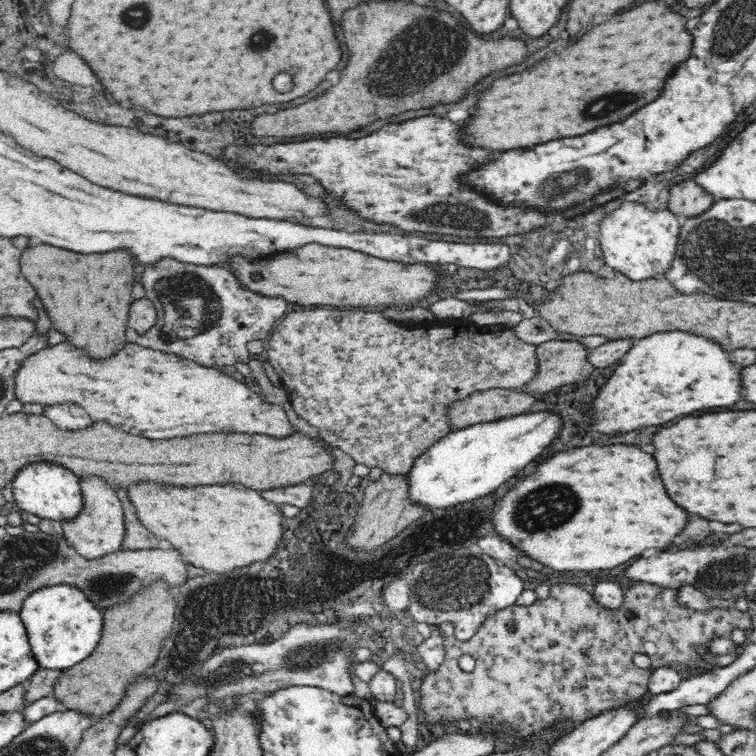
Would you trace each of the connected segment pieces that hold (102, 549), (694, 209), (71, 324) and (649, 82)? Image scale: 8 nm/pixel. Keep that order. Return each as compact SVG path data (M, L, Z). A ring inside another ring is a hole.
M82 474L78 478L80 484L80 512L72 518L62 518L60 526L64 536L70 544L86 558L101 558L110 552L121 548L122 536L124 536L124 519L122 502L116 496L114 488L106 482L102 476Z
M684 180L676 183L669 191L669 210L681 219L698 217L716 201L696 181Z
M34 240L31 244L22 248L22 252L19 254L19 264L25 279L30 282L32 287L34 287L37 296L42 298L42 302L44 302L44 306L46 306L46 310L48 310L50 318L52 318L52 320L56 320L56 322L54 322L56 330L62 330L64 334L72 336L72 338L70 338L70 342L72 342L72 344L76 344L76 346L80 346L80 348L86 348L86 350L88 350L92 356L96 356L96 358L106 358L106 356L112 356L112 352L116 352L116 350L120 350L120 348L122 348L120 344L124 344L124 342L126 342L126 340L124 340L124 330L126 330L126 320L128 320L128 306L130 306L133 301L133 299L130 298L130 294L132 294L132 286L135 285L136 281L134 280L136 276L134 268L136 268L136 264L138 264L138 262L136 262L136 256L134 256L128 248L120 248L120 250L114 250L114 252L102 252L102 254L78 254L78 252L66 252L64 248L56 248L56 246L42 244L39 240Z
M656 2L642 4L626 14L614 16L610 22L602 22L590 28L576 44L566 48L566 60L562 54L554 54L546 58L550 68L544 68L538 62L518 74L496 78L478 96L476 114L472 114L462 124L460 142L464 146L488 150L528 148L534 142L540 144L560 136L578 136L598 126L622 120L632 110L644 106L648 100L654 100L658 96L672 68L676 68L678 62L688 58L688 48L690 48L690 34L684 30L684 18L680 14L674 14L658 6Z

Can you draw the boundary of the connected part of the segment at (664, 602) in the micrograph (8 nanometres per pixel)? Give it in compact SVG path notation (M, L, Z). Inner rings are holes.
M634 578L629 579L630 582L626 584L626 592L624 592L623 603L616 609L604 608L600 606L596 602L596 599L592 598L590 593L584 590L584 588L580 588L580 586L576 586L576 584L564 584L564 582L562 582L562 584L550 586L549 596L544 599L537 599L533 604L530 604L530 606L514 604L512 606L500 608L500 610L496 610L496 612L489 612L484 616L484 620L480 620L480 622L476 624L472 636L468 636L466 640L460 640L455 635L455 630L458 629L455 628L455 622L443 623L445 644L444 662L437 673L434 673L433 675L428 674L424 678L423 685L421 686L421 706L423 707L423 711L427 714L427 718L433 724L439 722L442 724L449 724L455 720L458 724L463 725L466 724L466 718L468 718L468 716L478 718L478 721L483 725L498 724L500 718L504 718L505 722L509 722L511 726L516 726L516 724L519 726L519 729L517 730L518 734L514 736L515 740L518 740L520 737L528 736L530 732L534 732L534 730L546 726L546 724L550 724L550 722L562 718L562 716L571 716L571 718L575 718L575 720L585 721L586 719L598 716L603 712L625 706L628 702L633 702L636 698L644 696L646 693L644 678L648 678L657 668L670 667L678 672L694 670L694 668L698 668L700 664L706 664L706 662L708 662L708 658L704 660L704 656L700 654L700 650L706 650L706 652L710 654L708 648L710 648L710 642L712 642L712 640L716 640L716 638L730 638L734 630L743 630L750 633L753 628L752 616L750 616L744 605L734 606L732 608L713 607L704 608L704 610L694 610L694 608L688 608L688 606L684 606L684 604L678 602L678 591L680 588L677 588L677 586L664 586L663 584L652 584L651 582L642 582L641 580L640 582L634 582ZM627 609L634 610L637 613L637 617L632 620L627 618ZM509 622L514 623L513 631L508 629L507 624ZM584 648L589 650L589 658L591 658L591 660L588 660L588 657L582 653ZM463 654L470 654L470 656L474 658L475 667L472 672L465 672L456 667L458 658ZM636 654L646 654L648 660L650 660L650 666L648 666L648 668L636 666L636 664L634 664L634 656L636 656Z

